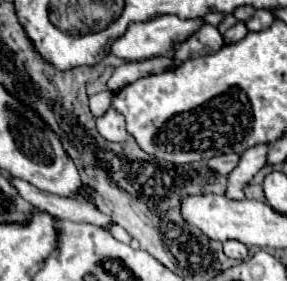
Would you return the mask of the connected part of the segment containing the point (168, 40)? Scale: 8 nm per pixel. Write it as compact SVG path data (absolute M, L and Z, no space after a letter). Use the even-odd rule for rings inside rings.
M158 16L150 22L130 24L124 36L112 42L110 54L128 62L164 56L172 52L174 44L184 42L200 26L200 18L180 20L178 16Z

